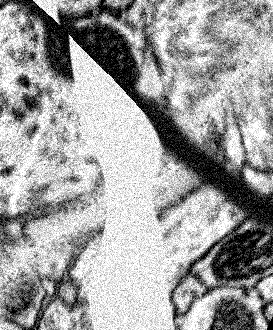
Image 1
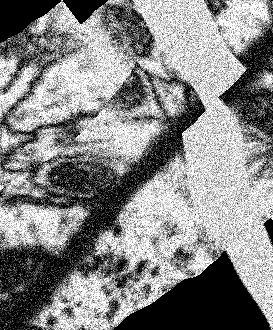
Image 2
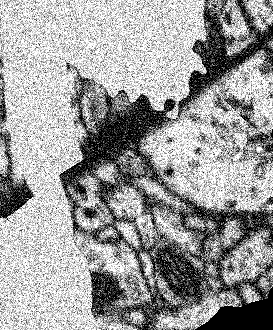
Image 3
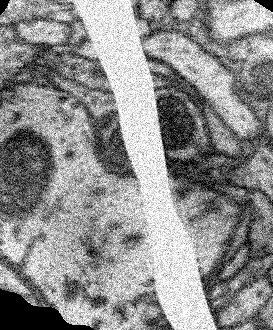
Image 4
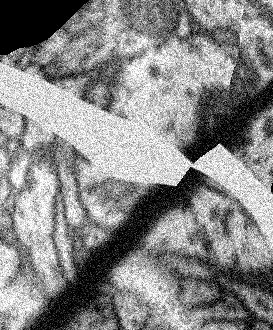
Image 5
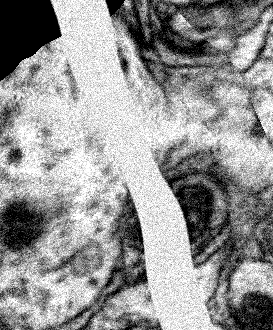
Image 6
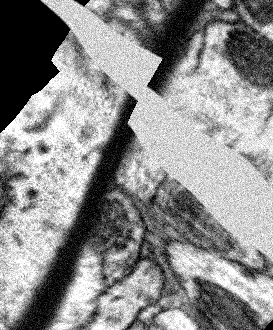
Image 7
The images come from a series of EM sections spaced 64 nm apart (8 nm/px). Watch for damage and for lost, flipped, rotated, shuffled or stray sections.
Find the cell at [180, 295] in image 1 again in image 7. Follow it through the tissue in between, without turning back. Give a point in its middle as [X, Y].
[201, 215]

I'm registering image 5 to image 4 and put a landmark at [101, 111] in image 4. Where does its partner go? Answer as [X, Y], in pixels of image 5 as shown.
[84, 224]

